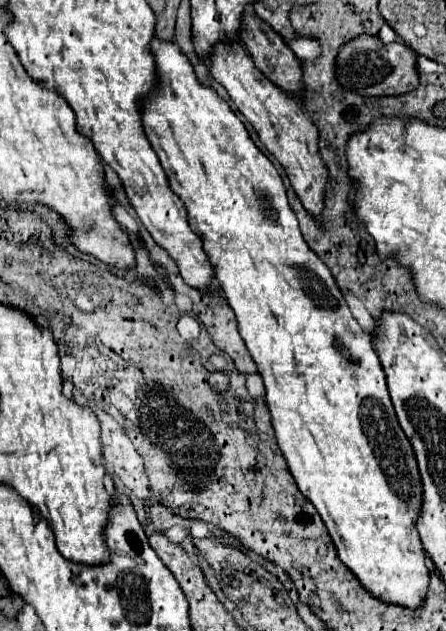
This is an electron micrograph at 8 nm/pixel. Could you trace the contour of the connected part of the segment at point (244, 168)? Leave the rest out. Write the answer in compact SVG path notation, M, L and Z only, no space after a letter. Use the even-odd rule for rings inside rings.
M153 37L151 41L151 51L155 55L155 87L149 91L149 95L145 95L139 103L139 111L141 111L141 121L143 121L143 129L145 135L153 147L153 151L157 153L163 171L167 175L167 181L173 189L173 193L183 201L185 209L187 209L187 219L191 229L201 237L203 241L203 251L209 257L209 263L213 263L215 269L215 281L221 287L221 293L227 299L227 305L231 307L231 311L235 313L237 325L239 325L239 333L241 339L245 341L253 361L257 363L257 371L263 377L265 383L265 401L267 401L267 409L271 415L271 425L275 429L275 437L277 443L289 463L289 471L293 473L297 487L301 493L305 493L305 497L315 505L315 509L319 511L319 515L323 517L327 531L337 547L337 555L339 559L357 575L357 579L361 581L361 585L365 585L365 589L375 595L377 599L385 601L385 603L397 603L397 605L405 605L405 607L417 607L423 603L425 599L425 591L429 585L429 569L425 567L425 557L423 557L423 545L419 539L419 533L413 525L413 521L419 515L421 509L421 479L419 479L419 471L417 471L417 461L411 449L411 443L407 441L405 433L401 431L391 399L389 399L389 391L385 385L385 373L381 369L379 357L375 355L373 347L371 347L371 335L365 333L359 323L355 321L355 317L351 315L347 303L343 301L339 287L331 275L331 271L327 269L327 265L309 249L309 245L305 243L299 225L297 225L297 217L291 211L289 203L287 203L287 195L285 195L285 187L281 181L281 175L277 173L277 169L273 167L273 163L257 149L257 145L251 141L245 125L241 123L241 119L231 111L231 107L227 105L225 99L221 99L215 89L203 85L197 75L195 69L189 61L189 57L179 49L177 43L173 41L163 41Z

